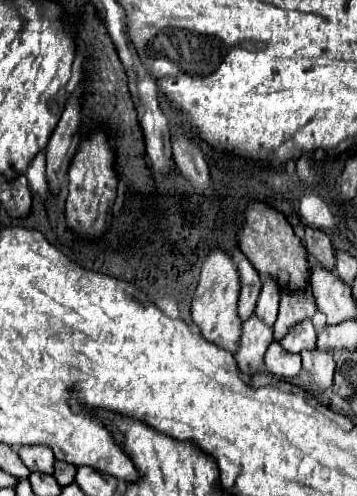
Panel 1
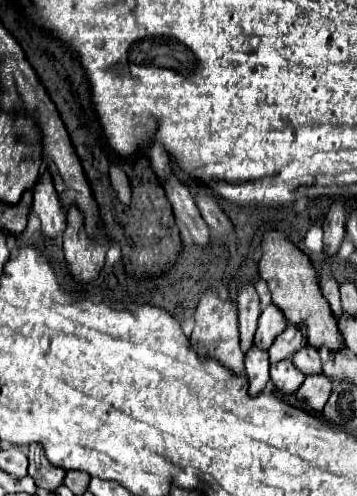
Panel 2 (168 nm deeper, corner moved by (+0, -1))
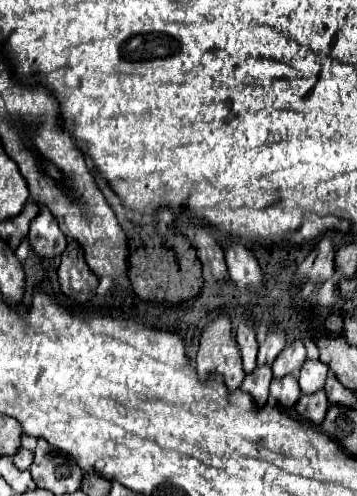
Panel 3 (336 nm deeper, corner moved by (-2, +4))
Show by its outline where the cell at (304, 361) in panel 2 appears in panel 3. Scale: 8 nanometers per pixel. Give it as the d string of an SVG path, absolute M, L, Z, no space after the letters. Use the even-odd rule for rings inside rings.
M305 361L301 373L299 373L299 387L301 395L313 395L315 391L325 387L325 377L327 377L329 367L323 365L321 361Z

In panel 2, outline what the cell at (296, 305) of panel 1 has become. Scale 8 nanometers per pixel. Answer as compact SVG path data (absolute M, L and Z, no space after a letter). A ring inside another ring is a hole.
M287 324L285 332L281 332L269 348L271 362L279 362L283 358L289 358L293 354L293 350L299 350L301 344L303 344L303 334L301 334L299 326L297 324Z

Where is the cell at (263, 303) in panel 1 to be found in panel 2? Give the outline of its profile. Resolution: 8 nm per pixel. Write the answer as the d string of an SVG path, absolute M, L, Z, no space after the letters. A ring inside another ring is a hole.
M269 304L259 316L259 326L257 326L257 334L255 334L257 346L267 350L273 344L273 338L277 338L277 334L281 334L285 330L285 324L287 324L287 320L285 320L283 312L275 304Z

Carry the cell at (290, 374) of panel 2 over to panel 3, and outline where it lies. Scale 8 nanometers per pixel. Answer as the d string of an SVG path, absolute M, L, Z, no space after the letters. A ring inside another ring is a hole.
M287 375L283 379L273 379L273 383L271 383L271 397L273 397L273 401L277 405L281 405L285 409L291 409L297 403L297 399L301 397L297 379L293 375Z

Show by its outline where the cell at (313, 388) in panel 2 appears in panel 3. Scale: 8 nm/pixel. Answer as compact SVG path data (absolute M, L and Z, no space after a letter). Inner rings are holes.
M325 391L315 393L315 397L301 397L297 401L297 405L295 405L295 411L303 419L307 419L307 421L311 421L315 425L321 425L323 423L327 409L329 409L329 401L325 397Z

